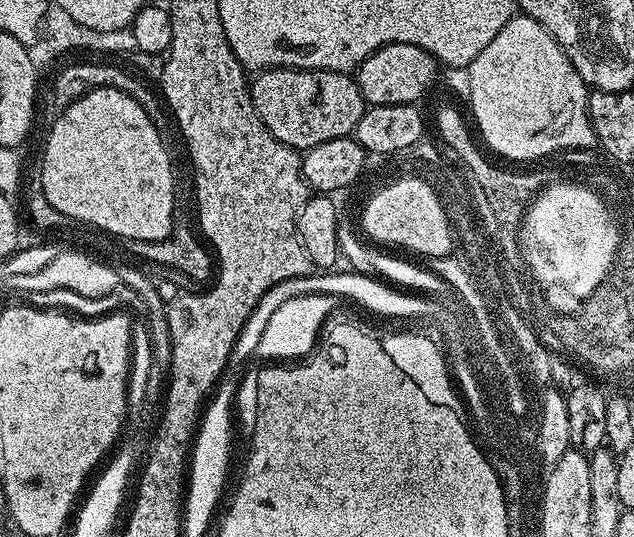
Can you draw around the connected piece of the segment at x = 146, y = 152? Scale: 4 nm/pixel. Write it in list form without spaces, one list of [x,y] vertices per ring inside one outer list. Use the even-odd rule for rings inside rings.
[[[99,88],[91,89],[78,101],[60,109],[56,114],[58,115],[57,121],[50,126],[49,133],[45,136],[45,153],[41,156],[41,172],[39,172],[39,179],[43,182],[43,194],[47,198],[47,202],[51,202],[51,206],[55,206],[55,210],[59,210],[70,221],[77,220],[77,222],[85,224],[89,218],[92,218],[93,224],[105,224],[111,229],[113,238],[167,239],[175,225],[175,219],[173,219],[173,160],[169,157],[168,150],[165,149],[167,140],[161,137],[159,131],[152,125],[151,118],[145,113],[143,106],[127,93],[120,92],[119,89]]]

